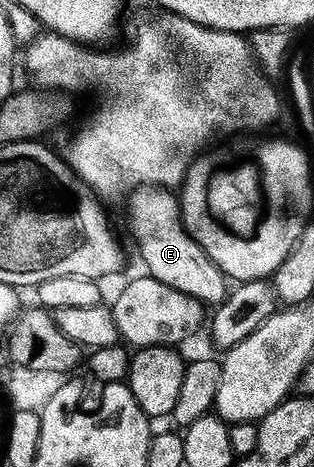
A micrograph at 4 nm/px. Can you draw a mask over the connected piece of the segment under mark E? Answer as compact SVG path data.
M143 185L131 191L132 199L128 202L128 226L132 229L132 238L140 249L140 258L144 261L147 277L162 280L162 284L170 284L170 288L178 288L178 292L186 292L186 296L194 296L205 304L219 304L224 301L230 290L229 279L206 256L206 252L188 234L184 226L184 217L180 215L180 199L171 189L163 186Z

